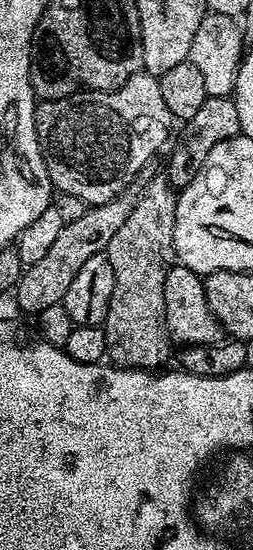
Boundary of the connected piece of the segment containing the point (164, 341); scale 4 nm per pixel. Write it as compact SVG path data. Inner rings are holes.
M159 174L147 184L147 189L138 195L129 218L125 218L121 230L113 234L113 242L107 247L107 257L113 266L113 298L109 298L109 314L101 325L107 343L106 359L120 368L159 370L173 356L173 341L165 322L165 274L176 263L175 215L177 192L171 187L166 175Z

